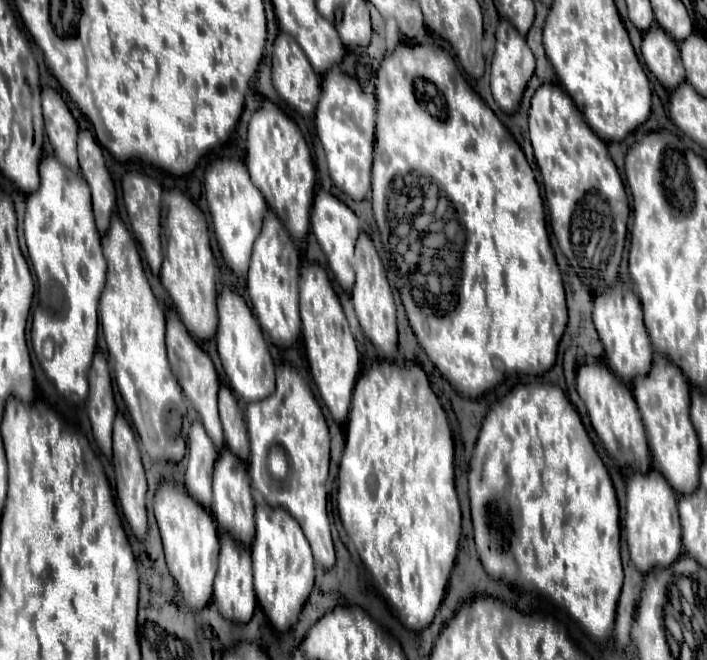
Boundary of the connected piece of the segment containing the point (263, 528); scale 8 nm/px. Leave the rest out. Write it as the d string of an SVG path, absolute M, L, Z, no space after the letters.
M270 505L256 507L256 535L252 543L254 589L258 603L278 631L286 631L298 621L298 613L314 585L314 557L302 527L288 515L274 515Z

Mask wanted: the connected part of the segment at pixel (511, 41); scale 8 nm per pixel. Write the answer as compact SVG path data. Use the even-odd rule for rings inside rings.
M502 19L496 29L496 51L494 51L494 59L492 59L492 71L490 71L492 95L502 111L506 111L506 113L516 111L532 73L534 73L534 55L528 47L524 35L520 35L518 29L508 19Z

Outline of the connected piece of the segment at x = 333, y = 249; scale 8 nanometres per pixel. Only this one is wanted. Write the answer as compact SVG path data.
M318 191L316 199L314 199L314 207L312 207L312 231L324 251L324 255L328 257L328 265L332 269L332 273L336 275L338 283L350 291L354 285L354 241L360 233L360 225L358 219L354 215L354 211L342 203L340 199L336 199L332 193L328 191Z

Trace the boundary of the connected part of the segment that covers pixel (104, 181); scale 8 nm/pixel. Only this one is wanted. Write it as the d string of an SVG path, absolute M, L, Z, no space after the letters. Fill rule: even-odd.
M88 129L78 131L78 157L80 157L80 169L86 177L90 189L92 189L92 205L94 205L94 217L96 227L100 235L106 233L110 225L110 215L116 203L114 183L106 169L102 147L98 145L96 137Z

